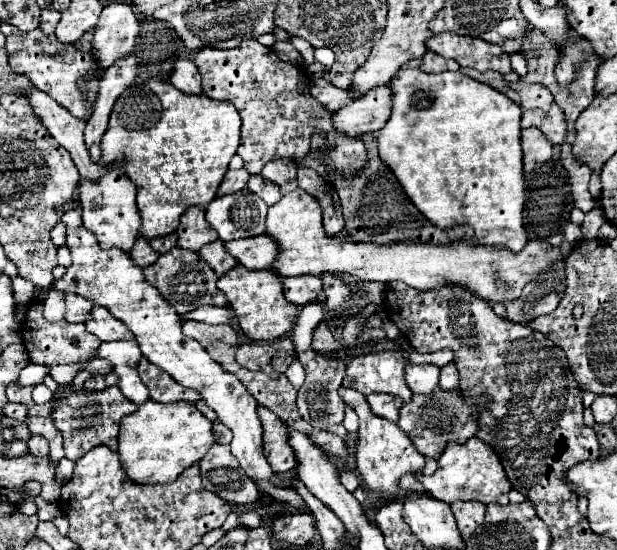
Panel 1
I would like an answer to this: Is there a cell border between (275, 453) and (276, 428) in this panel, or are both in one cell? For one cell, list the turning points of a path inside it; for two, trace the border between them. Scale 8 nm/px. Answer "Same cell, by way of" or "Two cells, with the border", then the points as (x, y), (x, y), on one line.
Same cell, by way of (280, 441)

